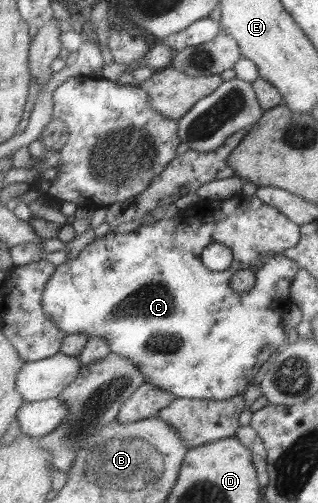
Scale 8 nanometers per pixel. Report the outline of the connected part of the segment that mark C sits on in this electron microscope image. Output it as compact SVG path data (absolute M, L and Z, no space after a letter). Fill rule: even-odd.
M236 194L224 200L213 201L212 199L199 199L190 207L179 210L172 218L164 218L150 223L138 225L128 234L118 234L112 230L101 237L96 237L88 243L68 263L59 264L50 280L43 288L42 307L48 318L55 321L60 330L68 334L86 334L88 337L103 338L108 343L110 352L127 358L143 376L143 382L152 384L156 388L169 392L176 398L224 400L232 396L242 395L247 384L251 383L254 374L260 366L267 364L278 349L286 342L287 335L282 327L282 314L290 310L293 302L289 296L290 283L299 269L299 266L290 258L283 257L283 250L297 244L299 239L299 227L284 216L273 206L264 204L255 196L245 197ZM220 242L231 250L233 259L228 268L222 271L211 271L206 269L200 262L200 252L207 244ZM236 270L250 270L254 273L254 285L244 294L236 294L228 285L230 276Z

